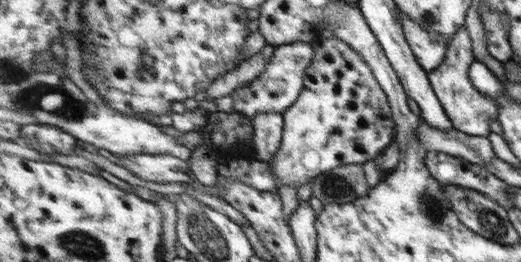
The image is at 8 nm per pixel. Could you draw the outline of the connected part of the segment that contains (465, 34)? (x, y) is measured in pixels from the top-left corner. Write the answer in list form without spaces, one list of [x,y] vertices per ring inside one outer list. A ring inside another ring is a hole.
[[[463,26],[461,31],[455,34],[450,41],[447,58],[440,67],[429,72],[429,79],[455,129],[471,136],[489,137],[489,133],[491,133],[489,121],[498,119],[501,103],[497,99],[489,97],[489,95],[483,95],[481,91],[474,87],[474,83],[470,79],[470,71],[471,65],[475,62],[473,39],[469,35],[469,29]]]

